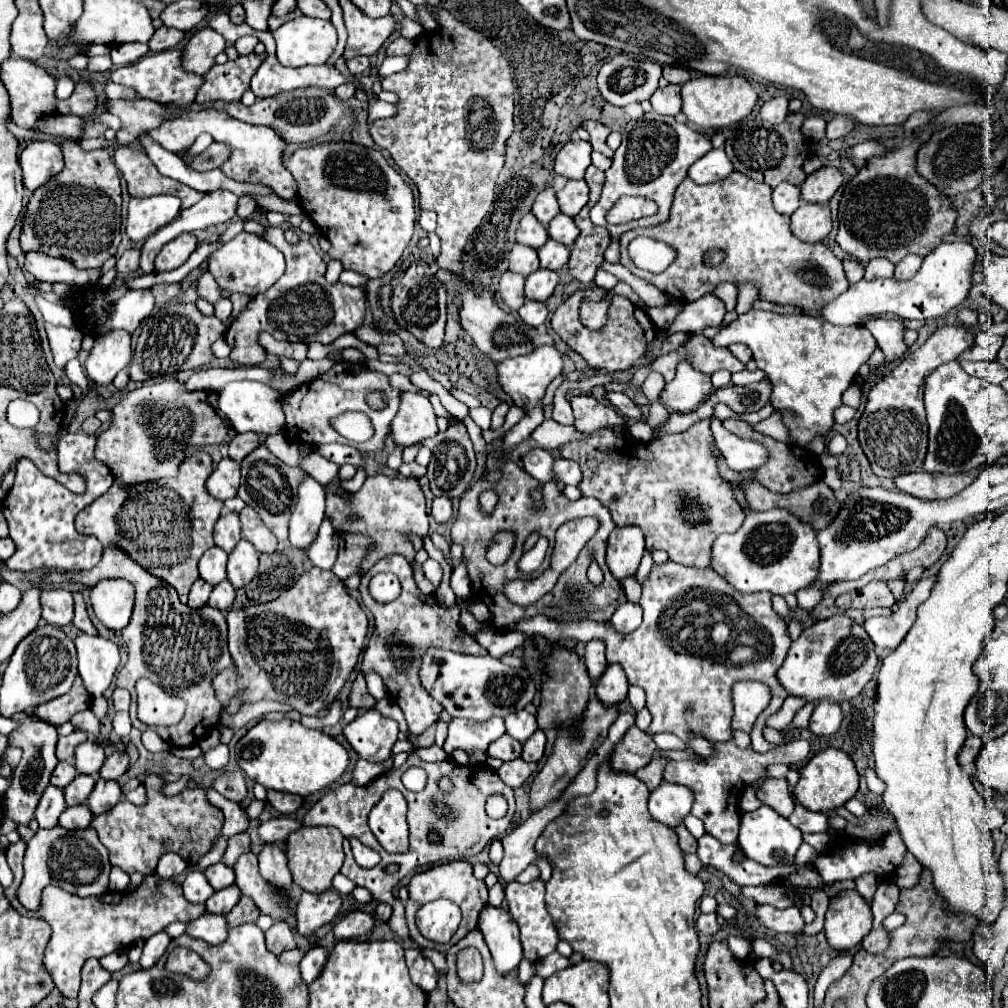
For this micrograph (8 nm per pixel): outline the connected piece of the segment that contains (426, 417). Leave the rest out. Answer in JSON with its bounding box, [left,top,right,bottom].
[387,392,438,470]

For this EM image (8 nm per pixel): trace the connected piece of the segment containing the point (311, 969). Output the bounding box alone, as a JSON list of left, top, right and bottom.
[300,946,328,984]

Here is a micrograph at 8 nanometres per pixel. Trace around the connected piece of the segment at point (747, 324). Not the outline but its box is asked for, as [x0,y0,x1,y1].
[712,310,876,446]

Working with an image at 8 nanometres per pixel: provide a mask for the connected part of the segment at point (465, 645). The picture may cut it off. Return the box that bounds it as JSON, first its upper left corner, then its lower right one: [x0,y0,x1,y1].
[358,556,486,734]

